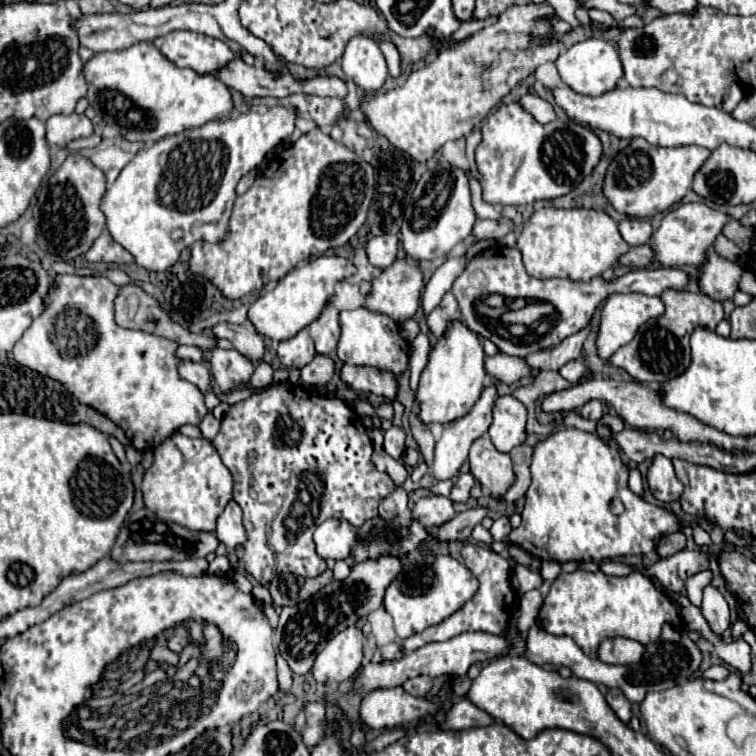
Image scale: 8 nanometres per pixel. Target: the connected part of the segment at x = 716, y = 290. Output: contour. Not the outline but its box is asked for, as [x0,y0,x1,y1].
[698,252,744,302]

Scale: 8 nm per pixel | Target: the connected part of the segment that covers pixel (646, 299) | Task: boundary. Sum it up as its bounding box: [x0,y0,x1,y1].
[596,294,664,358]

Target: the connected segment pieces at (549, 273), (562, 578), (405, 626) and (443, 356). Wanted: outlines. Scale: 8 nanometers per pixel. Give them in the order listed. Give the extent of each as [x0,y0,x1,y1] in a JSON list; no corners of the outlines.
[[516,208,630,280],[540,570,682,658],[384,552,478,638],[416,320,484,424]]

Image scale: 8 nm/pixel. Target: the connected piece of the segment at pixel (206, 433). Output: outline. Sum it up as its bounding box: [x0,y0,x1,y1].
[200,414,220,440]

